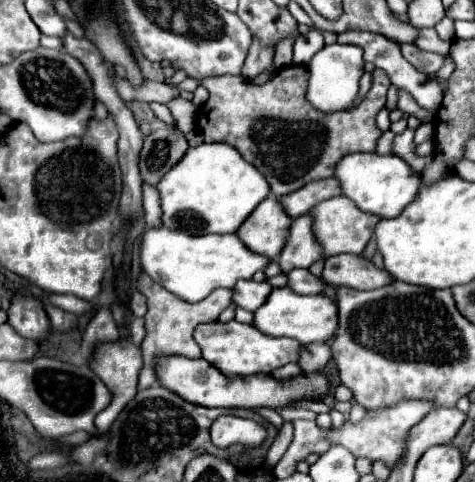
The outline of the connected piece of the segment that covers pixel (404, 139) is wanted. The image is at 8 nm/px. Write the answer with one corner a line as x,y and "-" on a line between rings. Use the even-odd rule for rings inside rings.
407,127
402,134
398,134
396,138
394,138
394,154
396,156
400,156
400,158
404,158
416,172
422,172
422,168
426,166
426,162
432,158
432,156
426,156
426,158
420,158
420,156
416,156
414,154
414,130

